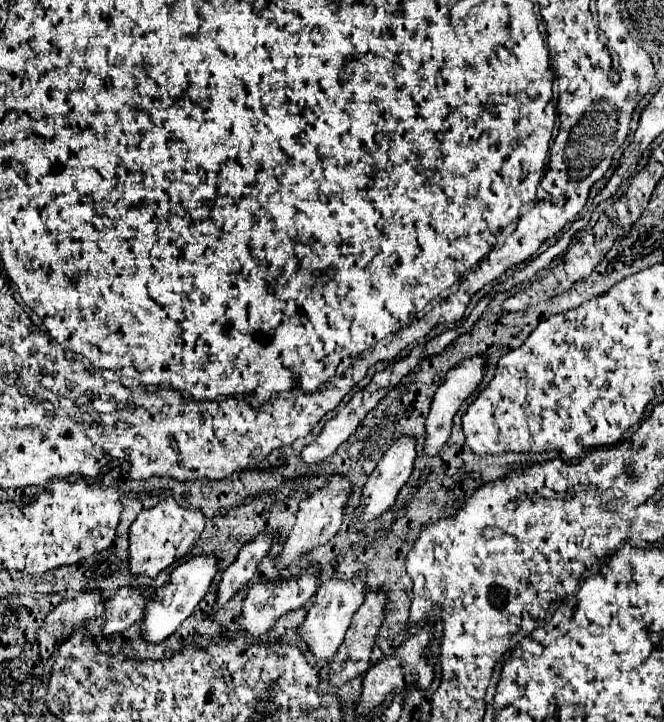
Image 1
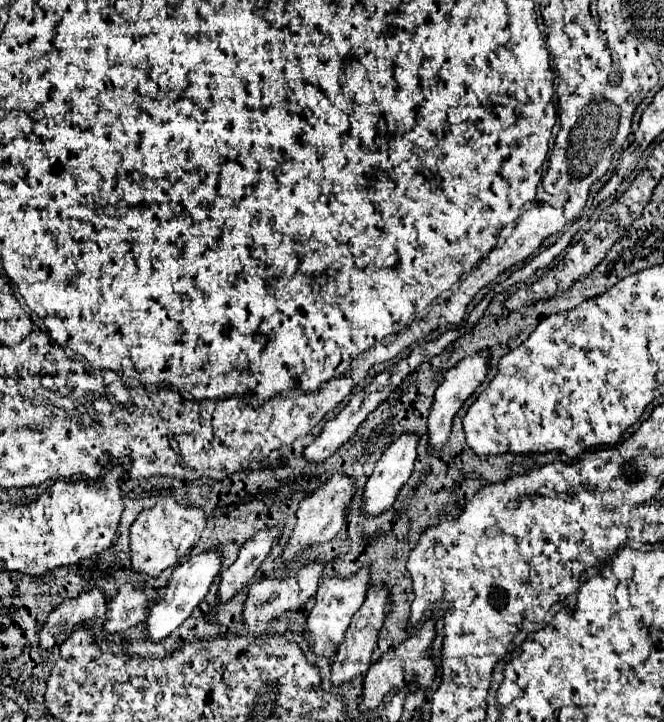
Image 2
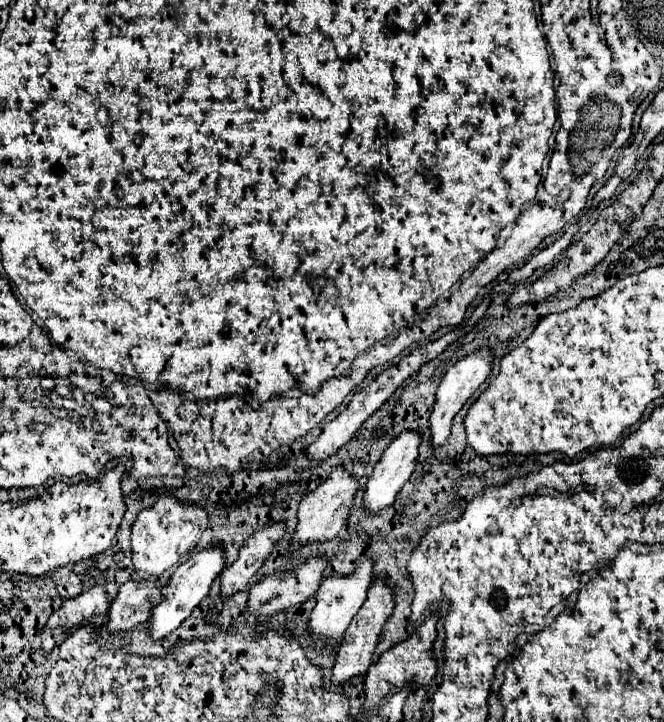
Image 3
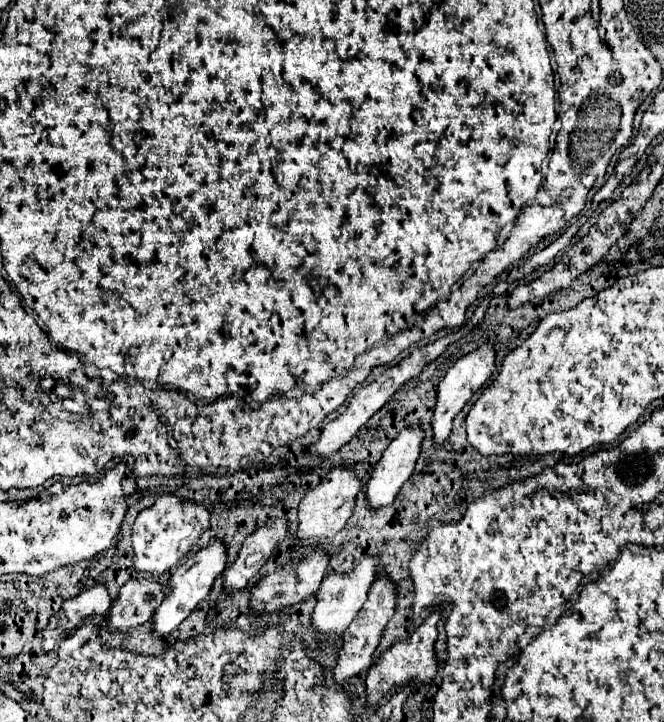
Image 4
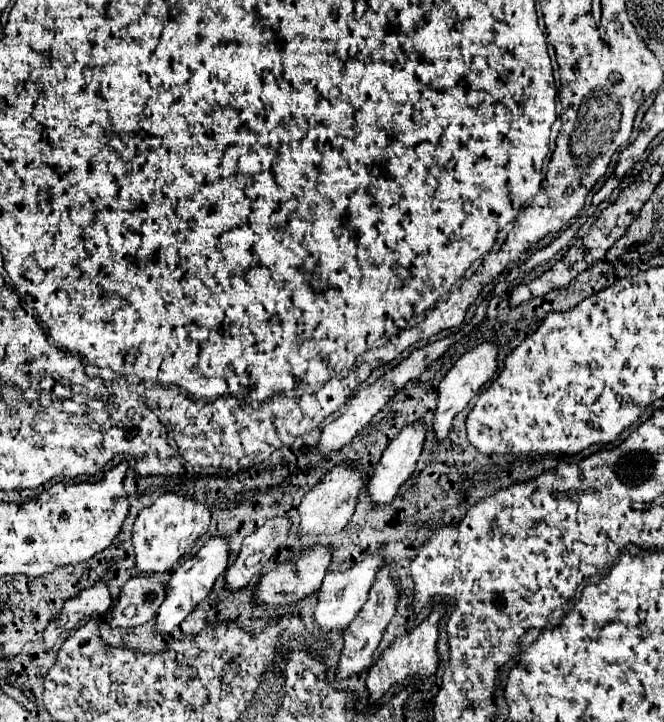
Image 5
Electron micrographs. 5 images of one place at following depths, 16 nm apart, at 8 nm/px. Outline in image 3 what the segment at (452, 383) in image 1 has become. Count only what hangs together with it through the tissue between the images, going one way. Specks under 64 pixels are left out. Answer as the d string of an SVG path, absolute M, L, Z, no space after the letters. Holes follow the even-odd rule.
M482 348L466 358L462 358L460 362L456 362L442 378L438 390L436 390L436 402L430 414L430 444L432 448L440 448L448 436L450 436L450 428L452 428L452 418L458 414L458 410L464 406L464 402L478 390L478 386L488 378L492 368L492 352L488 348Z

